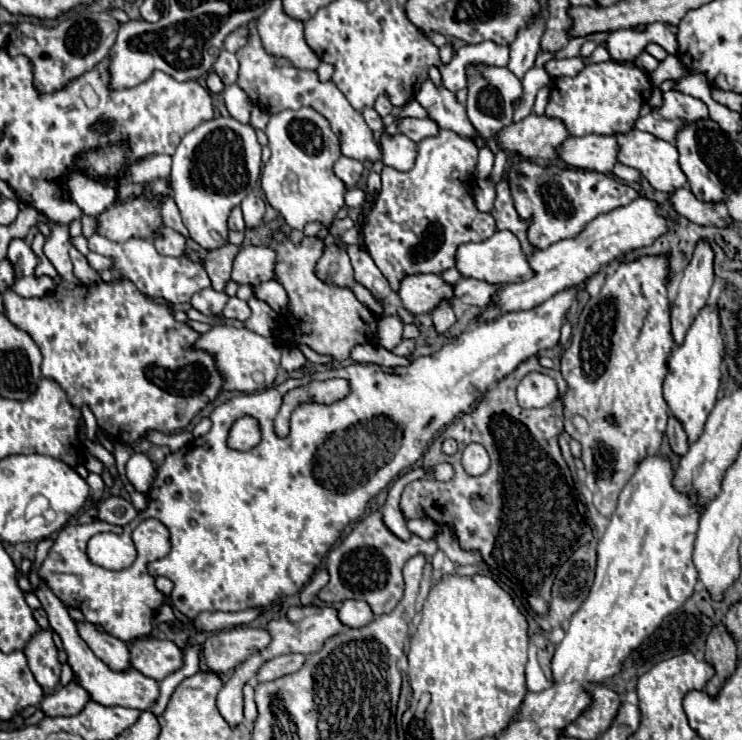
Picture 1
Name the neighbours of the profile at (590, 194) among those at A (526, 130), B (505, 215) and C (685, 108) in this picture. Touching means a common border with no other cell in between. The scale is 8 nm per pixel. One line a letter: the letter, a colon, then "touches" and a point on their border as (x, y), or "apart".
A: touches (534, 160)
B: touches (520, 215)
C: apart

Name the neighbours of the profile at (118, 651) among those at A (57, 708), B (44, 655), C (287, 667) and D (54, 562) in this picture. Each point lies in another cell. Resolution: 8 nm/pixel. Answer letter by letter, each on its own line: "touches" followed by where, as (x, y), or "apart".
A: apart
B: apart
C: apart
D: touches (106, 631)

